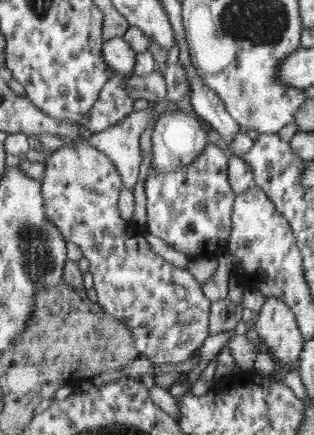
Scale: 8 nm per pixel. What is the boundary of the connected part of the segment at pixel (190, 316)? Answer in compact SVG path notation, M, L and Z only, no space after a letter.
M83 140L77 144L67 143L53 151L44 170L42 193L46 200L46 216L64 234L65 240L76 244L83 253L82 263L93 275L93 287L101 309L131 330L137 352L155 365L180 363L192 358L209 332L209 300L189 271L187 282L183 280L181 284L181 270L151 250L142 228L121 218L118 206L122 177L113 160Z

